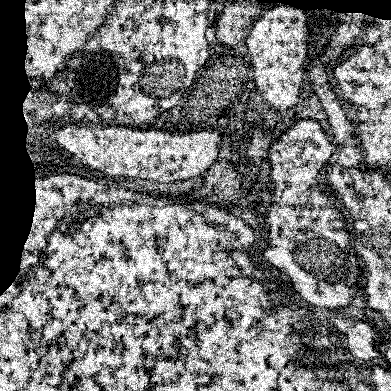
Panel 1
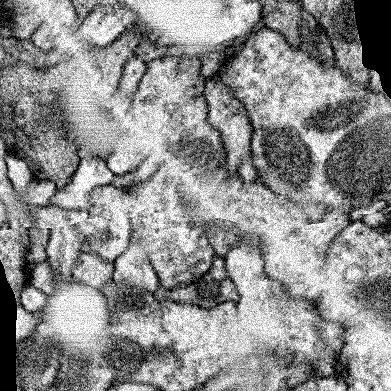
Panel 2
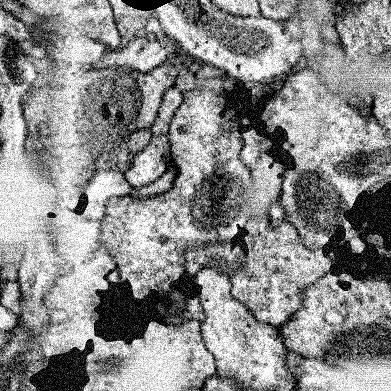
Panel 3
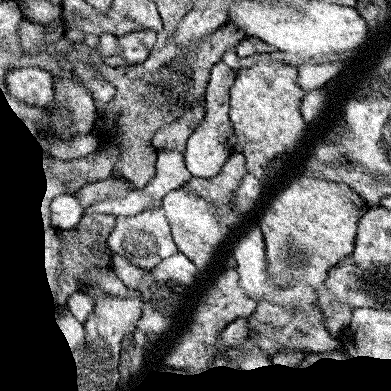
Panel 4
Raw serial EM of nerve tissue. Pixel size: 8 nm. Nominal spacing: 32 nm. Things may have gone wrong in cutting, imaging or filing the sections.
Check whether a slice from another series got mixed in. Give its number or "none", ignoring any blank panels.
1

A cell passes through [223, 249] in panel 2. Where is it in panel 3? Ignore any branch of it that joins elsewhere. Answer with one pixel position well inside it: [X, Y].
[230, 257]

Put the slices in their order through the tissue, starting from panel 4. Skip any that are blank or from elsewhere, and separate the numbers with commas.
4, 2, 3

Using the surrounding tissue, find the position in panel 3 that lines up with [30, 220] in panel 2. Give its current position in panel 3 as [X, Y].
[47, 242]

